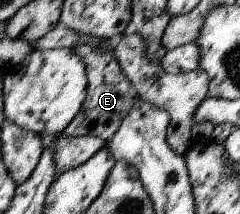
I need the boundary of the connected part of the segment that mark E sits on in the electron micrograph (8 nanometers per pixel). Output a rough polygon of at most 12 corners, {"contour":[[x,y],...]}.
{"contour":[[93,43],[72,49],[88,91],[66,137],[107,146],[135,104],[115,54]]}

